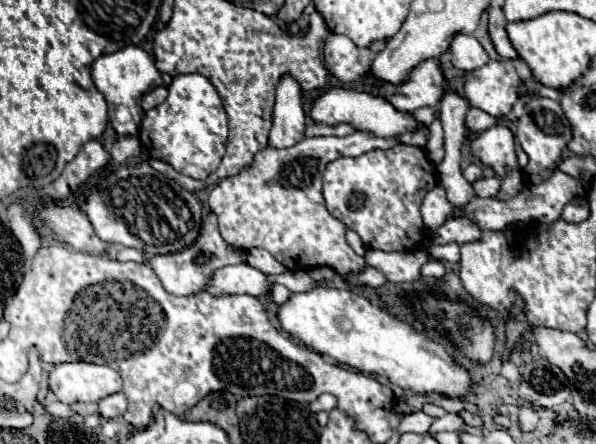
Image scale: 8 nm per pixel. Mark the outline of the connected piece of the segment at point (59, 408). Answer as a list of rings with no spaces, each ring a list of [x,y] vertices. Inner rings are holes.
[[[50,403],[50,405],[46,405],[46,411],[52,415],[52,417],[74,417],[74,415],[78,415],[70,405],[64,405],[64,403]]]

